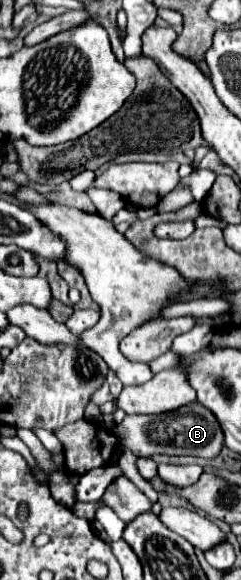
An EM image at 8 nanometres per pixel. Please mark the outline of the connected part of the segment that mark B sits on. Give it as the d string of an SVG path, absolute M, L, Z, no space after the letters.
M199 401L187 403L175 411L159 415L127 415L121 425L113 429L119 443L129 447L137 457L149 455L195 455L213 459L223 449L223 429L217 417Z

